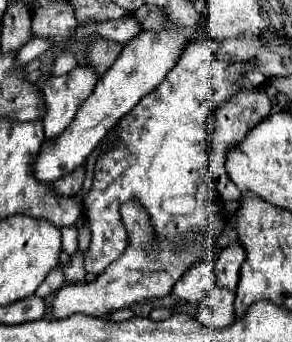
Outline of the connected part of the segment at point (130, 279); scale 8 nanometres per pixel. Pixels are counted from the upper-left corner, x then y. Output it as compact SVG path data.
M125 202L121 206L121 216L125 222L125 228L129 230L129 246L125 250L125 254L115 260L113 264L109 264L109 268L105 268L103 274L99 274L99 278L95 278L93 282L85 282L85 284L63 284L53 302L51 302L51 310L49 316L53 318L67 318L71 314L93 314L97 318L107 318L109 314L113 314L115 310L121 308L129 308L135 302L141 302L145 298L161 298L167 296L173 288L173 284L181 278L181 274L199 258L205 256L207 252L207 244L205 238L197 238L197 244L191 242L187 252L177 254L173 250L175 244L167 244L155 238L149 222L147 222L147 212L143 208L139 208L135 202Z

